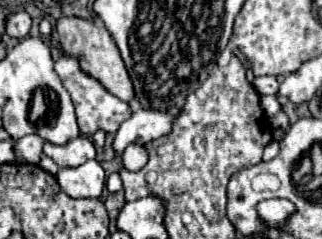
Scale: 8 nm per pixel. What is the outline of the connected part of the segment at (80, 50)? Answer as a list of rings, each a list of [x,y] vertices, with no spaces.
[[[60,17],[56,21],[56,33],[58,33],[58,45],[60,45],[62,55],[76,57],[82,71],[88,73],[90,77],[98,79],[106,87],[106,91],[110,91],[118,99],[122,99],[126,103],[132,101],[132,97],[134,97],[132,81],[128,77],[128,71],[124,67],[120,51],[104,25],[98,25],[94,21],[82,19],[82,17]]]

